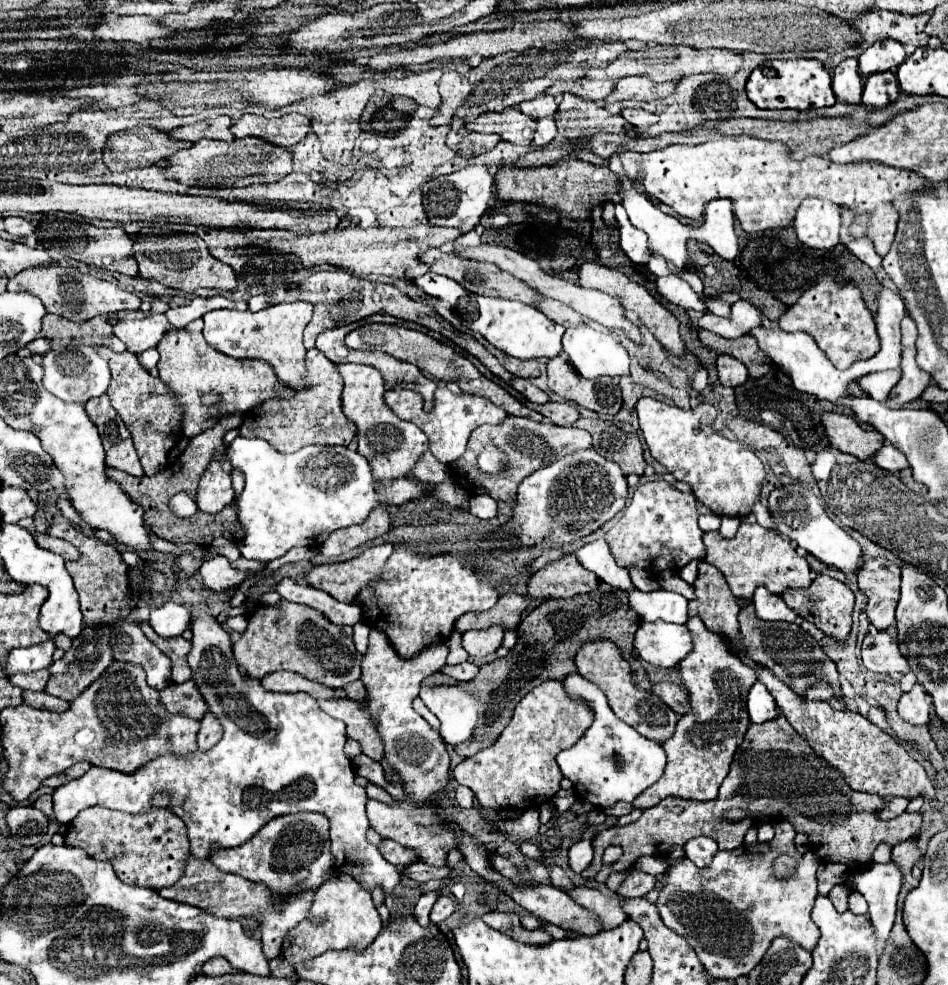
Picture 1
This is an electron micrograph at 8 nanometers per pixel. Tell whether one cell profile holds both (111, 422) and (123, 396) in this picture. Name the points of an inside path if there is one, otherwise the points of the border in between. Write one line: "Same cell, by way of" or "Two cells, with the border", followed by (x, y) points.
Two cells, with the border (106, 394), (112, 406), (124, 421), (126, 428), (130, 431), (134, 448), (140, 457), (145, 475)

